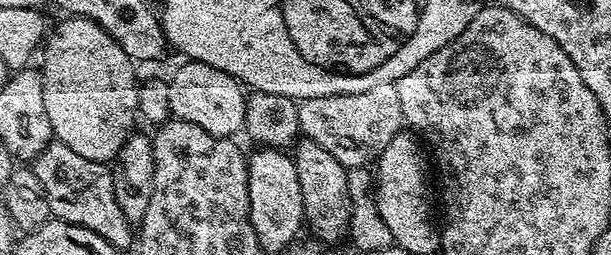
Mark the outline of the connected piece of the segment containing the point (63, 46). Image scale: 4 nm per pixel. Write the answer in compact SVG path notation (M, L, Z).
M70 17L62 23L58 31L51 30L40 51L42 67L40 74L44 85L44 109L48 109L48 121L52 121L52 129L57 142L68 145L80 157L99 161L113 160L122 143L132 133L130 118L138 112L138 79L132 77L132 60L122 54L113 40L107 38L105 32L89 19Z

